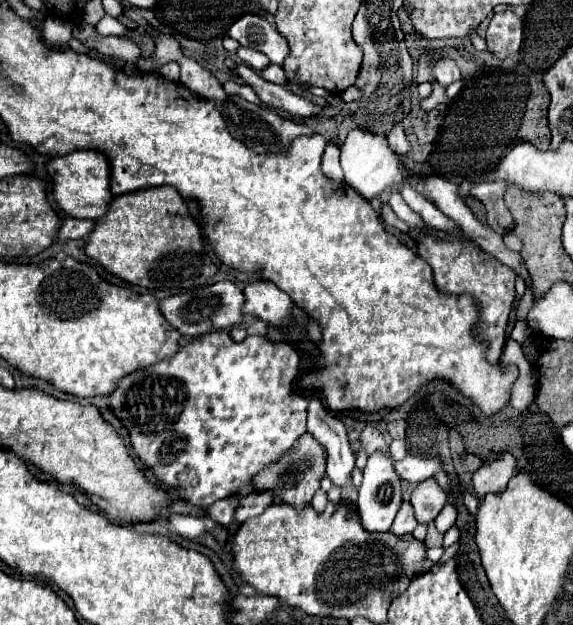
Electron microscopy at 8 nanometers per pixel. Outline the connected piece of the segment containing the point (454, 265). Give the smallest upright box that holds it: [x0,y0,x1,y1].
[418,235,516,363]

